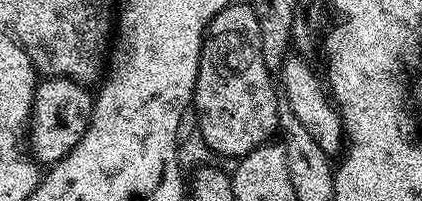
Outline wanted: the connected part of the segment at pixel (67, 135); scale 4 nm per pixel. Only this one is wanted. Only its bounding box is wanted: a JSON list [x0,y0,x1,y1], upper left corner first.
[28,77,94,165]

